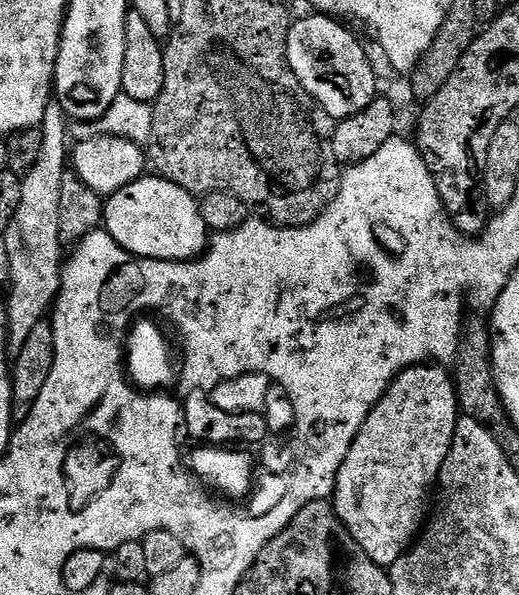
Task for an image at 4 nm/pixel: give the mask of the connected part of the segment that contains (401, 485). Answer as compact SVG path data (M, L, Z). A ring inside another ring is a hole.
M432 362L416 364L396 375L354 438L336 475L334 503L338 518L346 530L350 530L354 542L358 542L358 546L362 546L362 550L366 550L366 554L370 554L378 566L391 569L392 564L398 562L398 558L402 558L419 537L426 520L424 503L428 500L428 491L431 488L433 491L440 479L440 471L454 438L457 419L456 385L449 369Z

